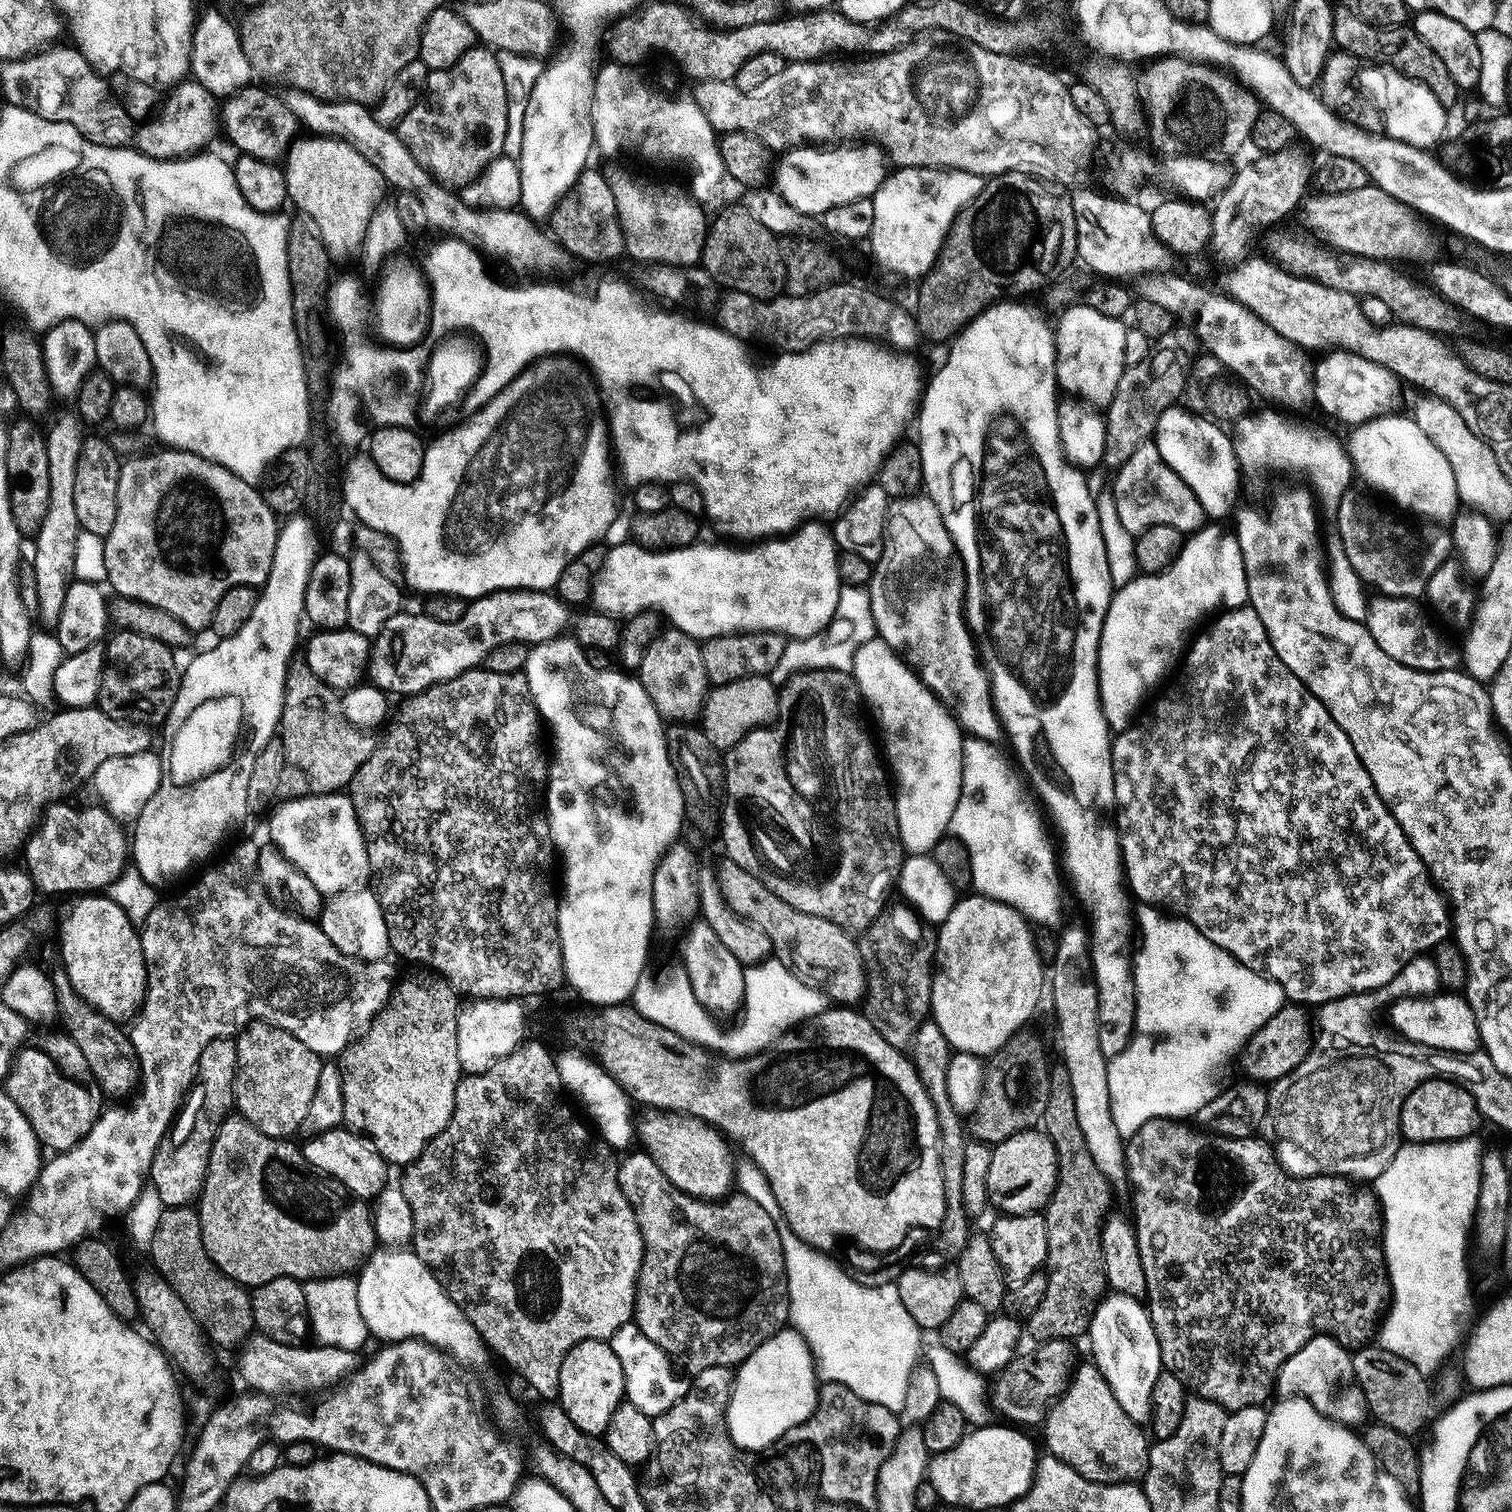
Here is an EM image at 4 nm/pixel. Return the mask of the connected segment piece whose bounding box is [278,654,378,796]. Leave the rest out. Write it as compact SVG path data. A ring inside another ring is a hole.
M293 655L288 672L285 674L284 705L279 718L278 737L284 743L284 768L288 772L300 772L300 793L303 796L321 796L327 792L340 792L347 789L354 774L358 774L362 762L366 762L376 752L378 741L372 736L375 735L354 726L354 722L350 722L350 718L342 714L337 689L322 683L312 673L303 655Z

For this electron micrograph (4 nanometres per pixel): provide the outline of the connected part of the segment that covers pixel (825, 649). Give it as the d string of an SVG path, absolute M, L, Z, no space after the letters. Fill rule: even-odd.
M841 587L836 613L833 614L831 622L818 634L789 639L786 650L782 650L782 659L771 672L770 679L779 686L794 674L805 672L808 668L829 668L851 673L860 648L875 636L876 623L867 591L863 587Z

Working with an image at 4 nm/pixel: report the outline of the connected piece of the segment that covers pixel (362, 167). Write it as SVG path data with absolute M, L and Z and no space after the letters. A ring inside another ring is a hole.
M315 134L307 138L309 140L293 140L286 153L288 165L284 164L282 169L288 187L287 199L296 203L299 211L314 218L329 256L348 256L364 243L371 215L385 199L386 181L380 171L345 140Z

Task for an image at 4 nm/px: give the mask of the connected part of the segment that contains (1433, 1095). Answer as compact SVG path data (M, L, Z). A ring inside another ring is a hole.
M1437 1078L1419 1081L1406 1098L1406 1102L1402 1102L1400 1134L1409 1145L1444 1144L1448 1140L1461 1140L1473 1135L1479 1124L1482 1124L1482 1117L1475 1097L1467 1088L1451 1080Z

